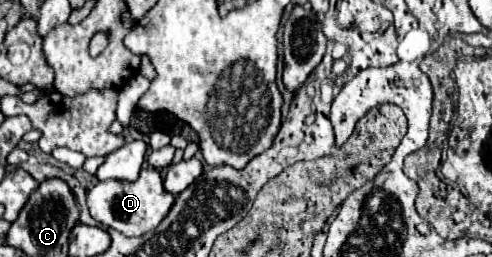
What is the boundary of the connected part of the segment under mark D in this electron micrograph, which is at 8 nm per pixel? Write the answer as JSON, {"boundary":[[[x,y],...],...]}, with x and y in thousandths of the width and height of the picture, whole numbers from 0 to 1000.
{"boundary":[[[313,650],[289,658],[280,704],[203,704],[187,735],[175,743],[175,782],[183,805],[183,837],[236,899],[244,899],[256,922],[280,922],[293,914],[297,899],[309,899],[325,875],[325,860],[341,837],[354,767],[329,728],[329,689],[325,665]]]}

